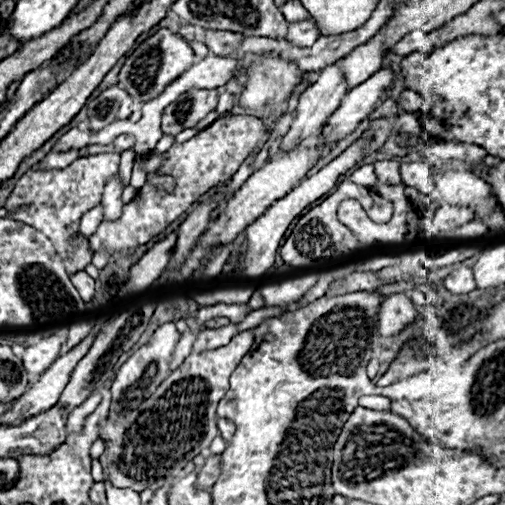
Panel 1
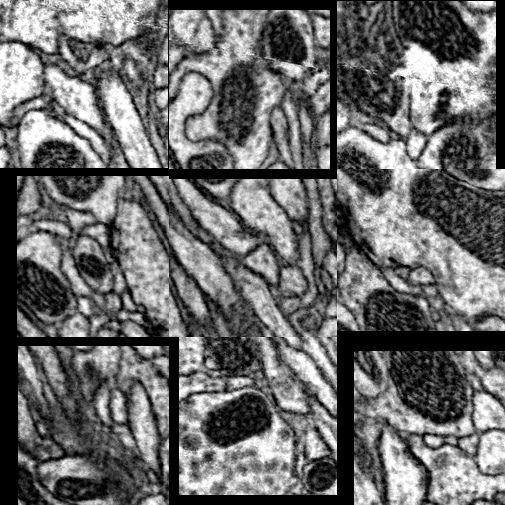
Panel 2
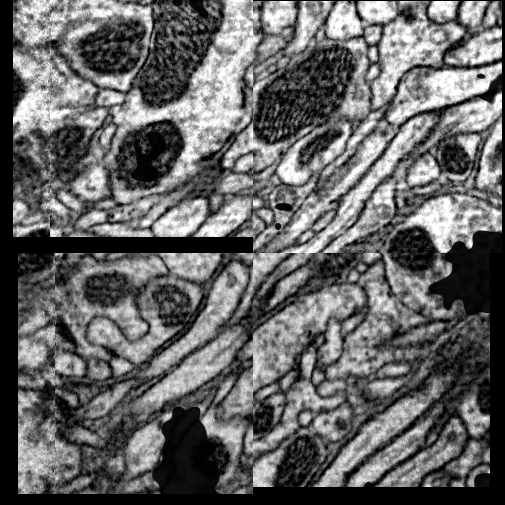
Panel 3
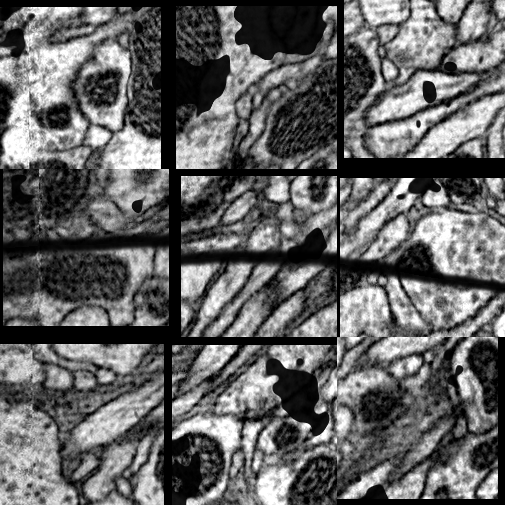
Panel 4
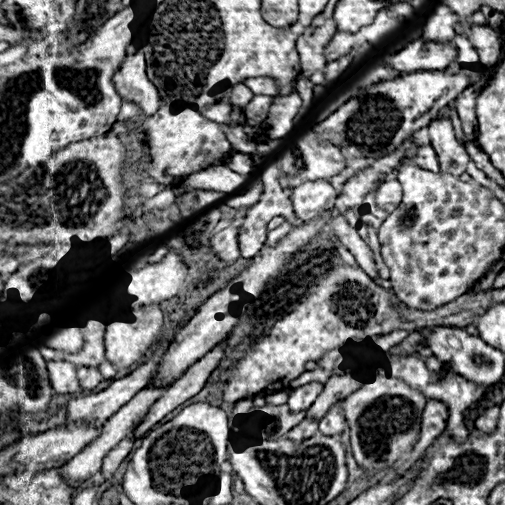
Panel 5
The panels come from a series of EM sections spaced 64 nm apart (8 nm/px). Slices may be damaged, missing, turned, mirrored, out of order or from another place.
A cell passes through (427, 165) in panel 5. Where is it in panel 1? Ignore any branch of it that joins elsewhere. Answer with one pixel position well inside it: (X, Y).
(38, 358)

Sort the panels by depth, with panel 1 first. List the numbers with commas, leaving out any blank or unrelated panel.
1, 3, 2, 4, 5

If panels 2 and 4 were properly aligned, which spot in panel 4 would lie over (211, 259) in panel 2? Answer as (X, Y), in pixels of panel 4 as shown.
(257, 294)

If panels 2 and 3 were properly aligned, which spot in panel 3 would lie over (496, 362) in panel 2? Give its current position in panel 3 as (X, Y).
(288, 24)

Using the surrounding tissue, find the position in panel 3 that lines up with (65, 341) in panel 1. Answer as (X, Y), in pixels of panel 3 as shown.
(396, 180)

